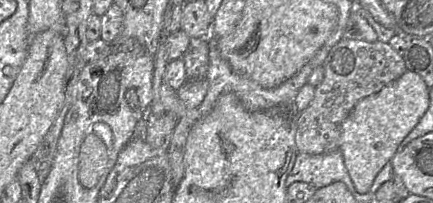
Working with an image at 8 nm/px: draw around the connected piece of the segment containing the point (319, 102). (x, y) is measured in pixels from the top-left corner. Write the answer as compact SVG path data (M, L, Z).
M344 38L330 49L322 67L324 67L324 78L315 88L315 95L312 102L305 110L301 112L297 110L295 142L300 153L318 155L339 149L342 124L356 104L363 98L378 93L407 71L402 56L388 43L379 40L368 42Z

